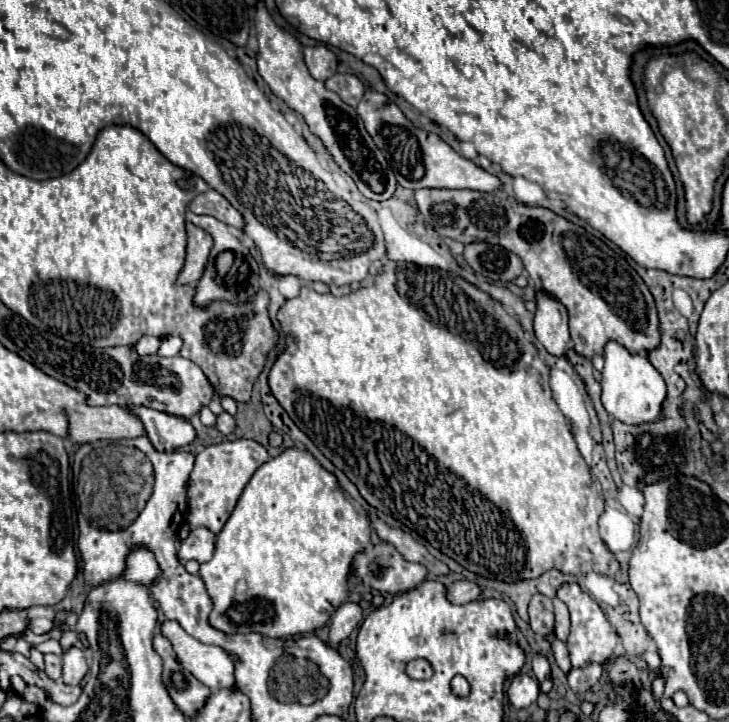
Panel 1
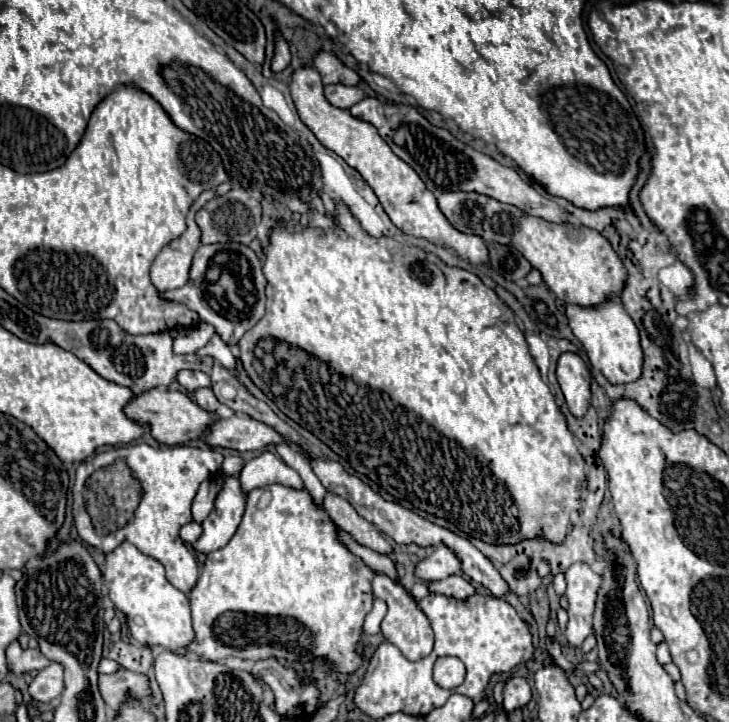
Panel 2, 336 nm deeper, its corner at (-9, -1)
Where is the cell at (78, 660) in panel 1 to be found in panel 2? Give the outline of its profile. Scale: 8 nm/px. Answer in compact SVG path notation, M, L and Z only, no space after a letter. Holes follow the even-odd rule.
M51 663L43 671L39 671L33 683L29 685L29 693L33 701L41 701L41 703L49 703L51 699L59 697L63 689L65 689L65 683L63 683L61 663Z

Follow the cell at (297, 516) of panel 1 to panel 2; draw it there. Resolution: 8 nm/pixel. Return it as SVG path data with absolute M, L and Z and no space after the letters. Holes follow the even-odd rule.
M281 483L253 489L247 495L245 513L243 513L243 519L241 519L237 533L233 535L233 539L223 549L207 555L205 567L199 575L199 581L189 595L191 597L191 613L193 613L193 629L195 629L195 641L189 645L189 651L193 655L199 655L199 657L209 659L209 661L215 661L219 657L241 657L241 659L251 659L251 661L265 659L265 657L277 657L277 659L287 661L287 655L319 655L319 657L331 659L335 663L337 671L353 673L361 665L361 657L357 657L355 647L357 647L357 641L361 635L363 619L371 611L371 605L373 605L373 591L371 591L373 577L375 577L375 573L363 563L363 559L357 557L355 553L351 553L339 541L337 525L329 519L327 511L313 501L313 497L307 489L293 489L293 487L287 487Z

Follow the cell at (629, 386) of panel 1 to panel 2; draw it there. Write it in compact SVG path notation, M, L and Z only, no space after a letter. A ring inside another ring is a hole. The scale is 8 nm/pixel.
M619 299L607 301L599 307L583 309L579 305L567 305L567 319L573 335L581 341L585 347L591 365L601 371L611 385L623 385L633 383L641 377L643 367L643 351L641 351L641 339L637 335L637 327L633 319L629 319L627 311L621 307Z

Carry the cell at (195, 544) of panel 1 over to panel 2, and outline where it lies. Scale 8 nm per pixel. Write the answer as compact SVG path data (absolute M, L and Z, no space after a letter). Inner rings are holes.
M225 457L221 465L221 473L227 475L225 485L215 501L213 511L209 517L201 523L203 525L203 535L193 543L193 549L197 553L211 553L229 543L229 539L235 535L237 525L241 521L243 509L245 509L245 493L239 487L237 473L243 467L241 457Z

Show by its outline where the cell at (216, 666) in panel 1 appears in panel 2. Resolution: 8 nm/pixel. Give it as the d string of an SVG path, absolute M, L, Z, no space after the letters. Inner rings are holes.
M127 541L109 553L105 561L103 577L105 585L109 587L109 599L119 611L125 613L129 631L135 641L147 647L161 645L169 651L187 649L189 643L193 643L189 599L167 581L163 565Z

